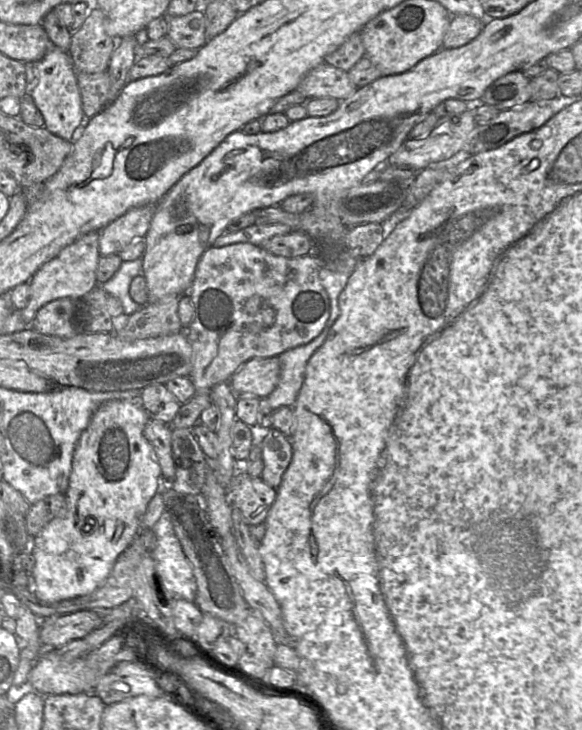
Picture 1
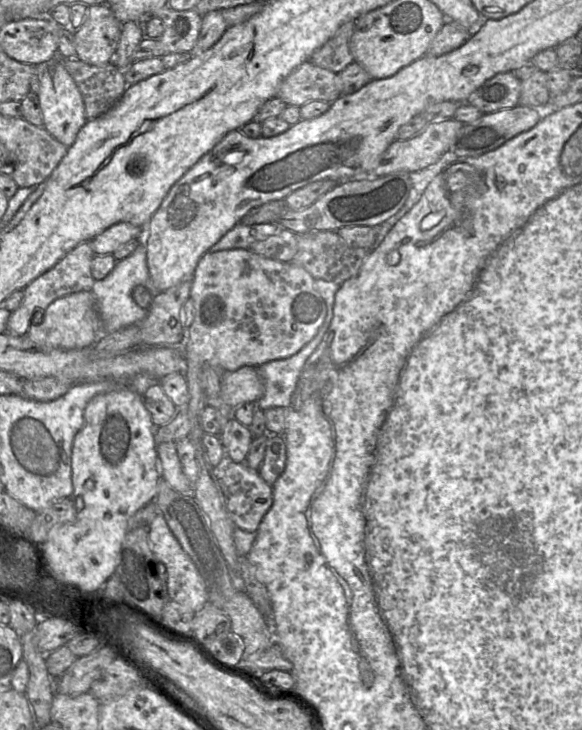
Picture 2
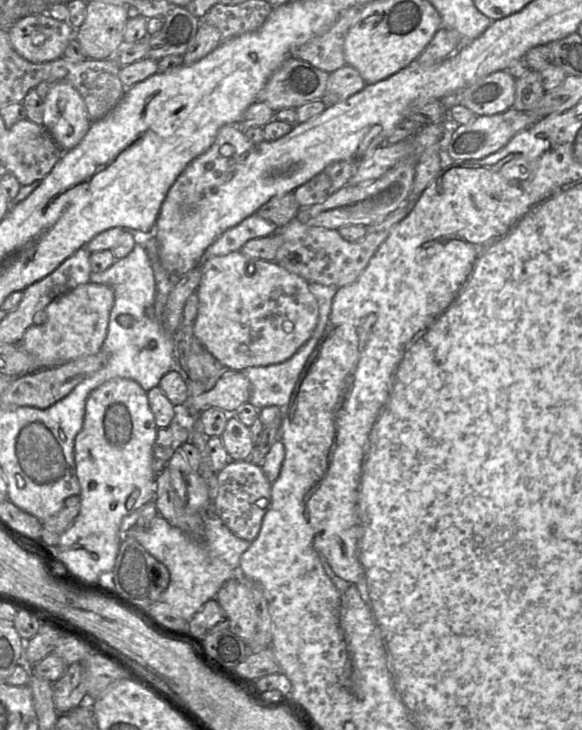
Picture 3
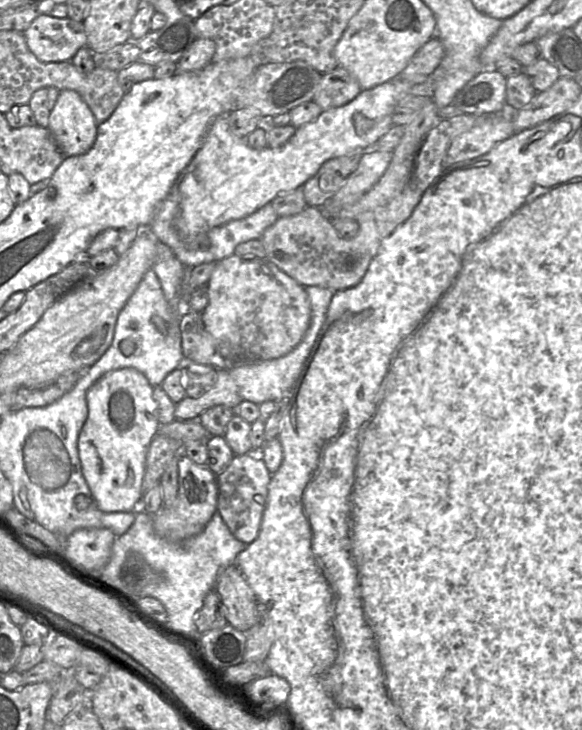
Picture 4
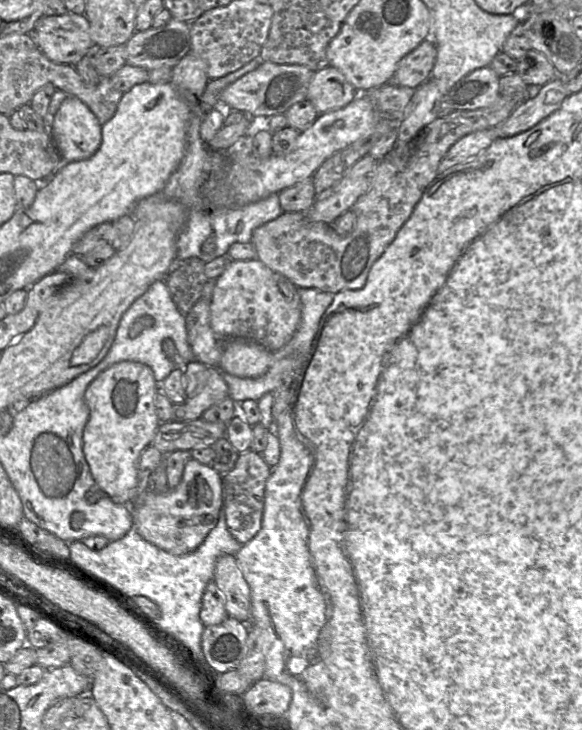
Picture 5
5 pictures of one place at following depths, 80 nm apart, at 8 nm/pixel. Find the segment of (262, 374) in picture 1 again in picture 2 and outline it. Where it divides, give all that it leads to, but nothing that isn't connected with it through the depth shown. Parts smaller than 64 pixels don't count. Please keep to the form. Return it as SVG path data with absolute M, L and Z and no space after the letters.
M245 365L222 374L221 397L234 409L246 402L256 402L263 393L264 385L254 366Z

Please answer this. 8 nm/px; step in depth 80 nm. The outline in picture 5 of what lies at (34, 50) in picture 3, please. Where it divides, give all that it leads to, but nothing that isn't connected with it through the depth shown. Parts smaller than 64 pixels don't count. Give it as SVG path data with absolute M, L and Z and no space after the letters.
M67 12L43 16L37 22L33 37L40 51L51 61L75 67L77 62L96 48L90 35L90 24L84 14Z

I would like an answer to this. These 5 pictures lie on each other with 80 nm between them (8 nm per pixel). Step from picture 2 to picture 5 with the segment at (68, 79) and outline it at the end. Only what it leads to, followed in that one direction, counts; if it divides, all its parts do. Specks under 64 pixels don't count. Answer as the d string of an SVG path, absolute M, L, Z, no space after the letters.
M72 95L50 120L50 134L64 162L90 158L100 147L101 128L89 107Z

